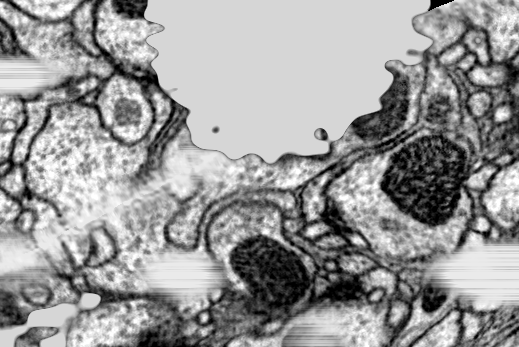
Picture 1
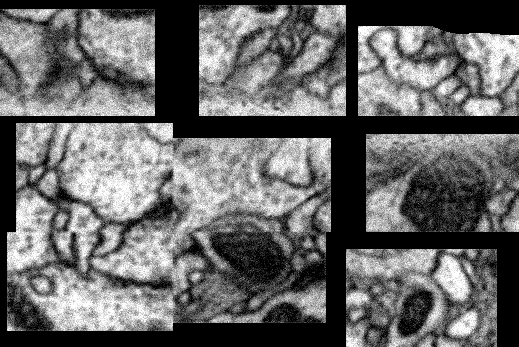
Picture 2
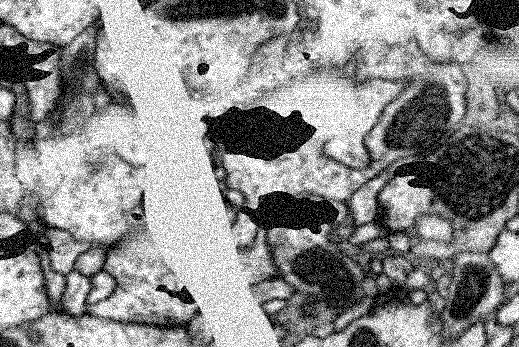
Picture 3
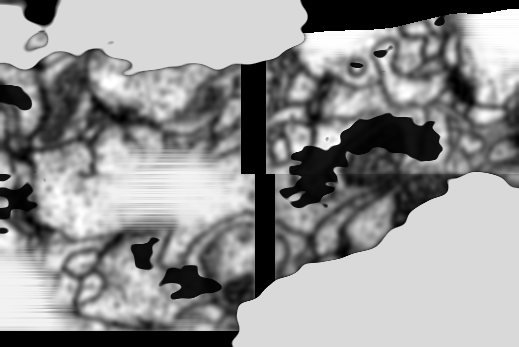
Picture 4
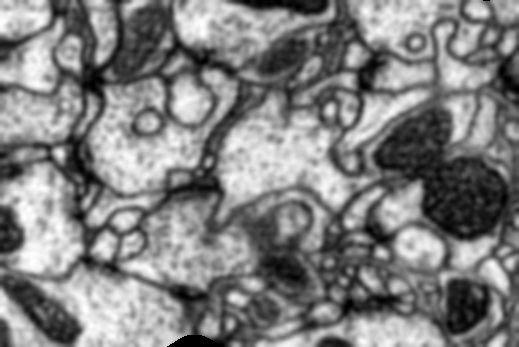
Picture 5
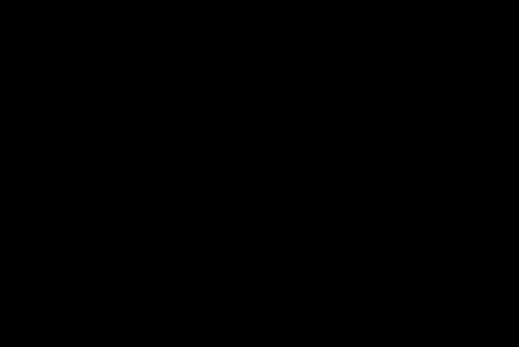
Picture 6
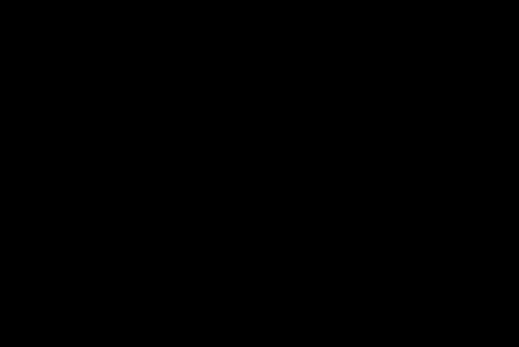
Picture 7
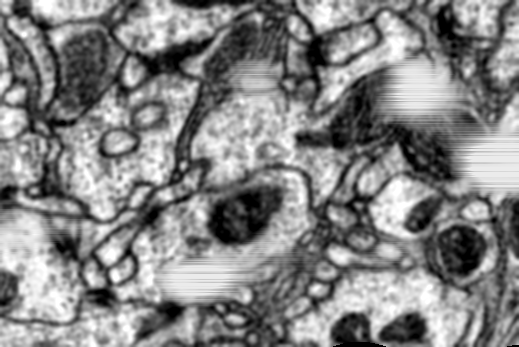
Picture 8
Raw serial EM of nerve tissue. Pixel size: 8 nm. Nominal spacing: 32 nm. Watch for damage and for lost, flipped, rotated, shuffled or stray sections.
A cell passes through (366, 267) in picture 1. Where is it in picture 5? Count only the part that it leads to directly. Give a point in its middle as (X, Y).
(371, 278)

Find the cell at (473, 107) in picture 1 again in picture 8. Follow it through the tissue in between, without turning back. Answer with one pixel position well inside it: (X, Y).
(468, 65)

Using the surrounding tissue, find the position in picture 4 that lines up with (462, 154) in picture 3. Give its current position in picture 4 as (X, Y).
(420, 191)

